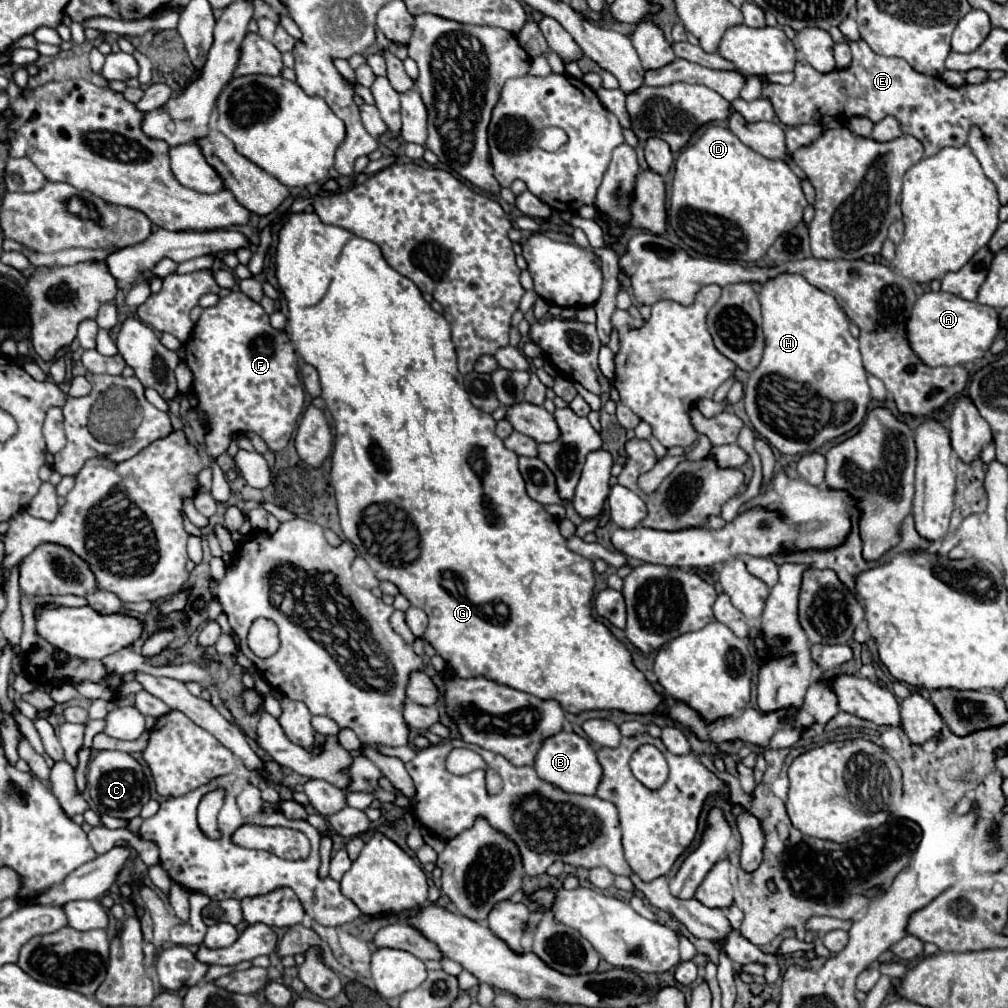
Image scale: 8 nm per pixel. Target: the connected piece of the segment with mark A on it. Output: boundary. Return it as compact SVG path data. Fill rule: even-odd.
M928 291L916 301L906 329L912 349L926 365L966 365L986 355L996 335L1000 333L1000 315L998 309L980 305L978 301L964 301L944 291Z

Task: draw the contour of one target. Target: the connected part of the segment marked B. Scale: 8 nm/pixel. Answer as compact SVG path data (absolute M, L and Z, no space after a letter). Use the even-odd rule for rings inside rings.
M564 731L548 737L542 743L542 747L536 755L534 769L540 779L556 785L558 789L562 789L566 793L578 793L578 795L594 795L598 789L598 783L602 779L602 767L598 763L596 751L590 745L590 741L582 739L576 733L564 733Z

